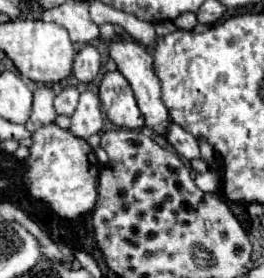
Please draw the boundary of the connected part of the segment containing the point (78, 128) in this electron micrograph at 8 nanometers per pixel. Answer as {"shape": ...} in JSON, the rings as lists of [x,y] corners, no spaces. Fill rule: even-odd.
{"shape":[[[83,91],[77,103],[77,109],[71,117],[71,127],[69,131],[81,139],[89,139],[91,135],[99,133],[103,127],[103,117],[101,117],[101,101],[95,93]]]}

